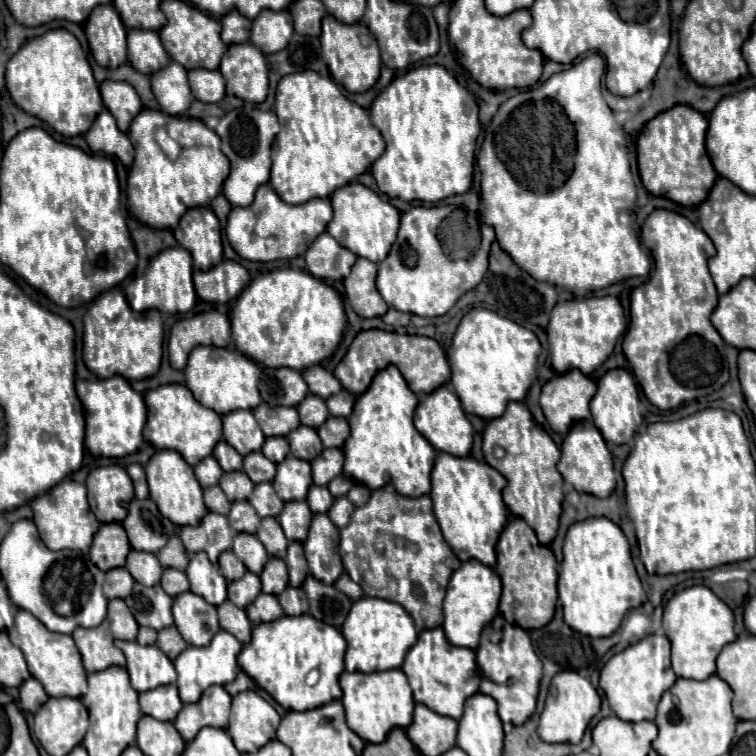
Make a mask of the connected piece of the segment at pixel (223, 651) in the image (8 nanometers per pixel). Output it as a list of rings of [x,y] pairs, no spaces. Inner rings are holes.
[[[219,630],[211,644],[209,646],[187,646],[185,652],[181,652],[181,656],[177,656],[177,660],[173,662],[175,664],[175,670],[177,670],[177,688],[181,692],[181,700],[185,704],[189,702],[197,702],[201,692],[213,684],[229,684],[235,680],[237,672],[239,672],[239,666],[237,666],[237,654],[241,652],[241,642],[225,632],[225,630]]]

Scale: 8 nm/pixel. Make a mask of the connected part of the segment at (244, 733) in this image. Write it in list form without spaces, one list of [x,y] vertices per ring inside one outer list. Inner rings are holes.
[[[245,690],[233,698],[227,732],[239,752],[257,752],[275,738],[279,722],[277,710],[267,700]]]

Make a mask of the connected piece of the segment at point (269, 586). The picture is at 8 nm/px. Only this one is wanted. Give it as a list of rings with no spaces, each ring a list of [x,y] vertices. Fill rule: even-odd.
[[[269,558],[263,572],[259,574],[259,578],[261,578],[261,584],[263,584],[263,592],[275,594],[275,596],[281,594],[289,584],[287,566],[281,558]]]

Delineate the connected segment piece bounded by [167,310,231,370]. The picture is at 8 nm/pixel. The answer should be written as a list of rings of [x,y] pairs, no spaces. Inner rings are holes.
[[[207,310],[173,324],[169,332],[169,362],[173,368],[183,370],[189,352],[195,346],[213,344],[227,348],[231,344],[231,326],[227,314],[219,310]]]

